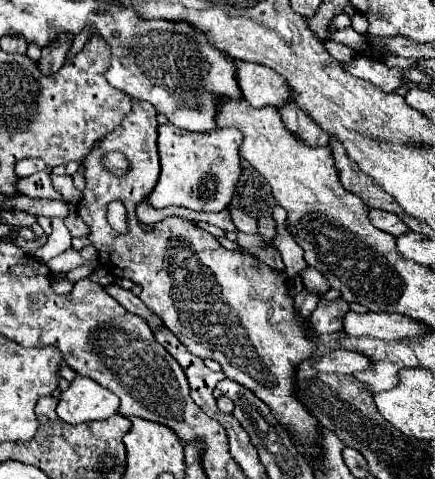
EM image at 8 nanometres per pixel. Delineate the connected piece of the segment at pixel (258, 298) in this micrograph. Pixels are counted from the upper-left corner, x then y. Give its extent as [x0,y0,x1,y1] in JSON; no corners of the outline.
[77,100,319,456]

